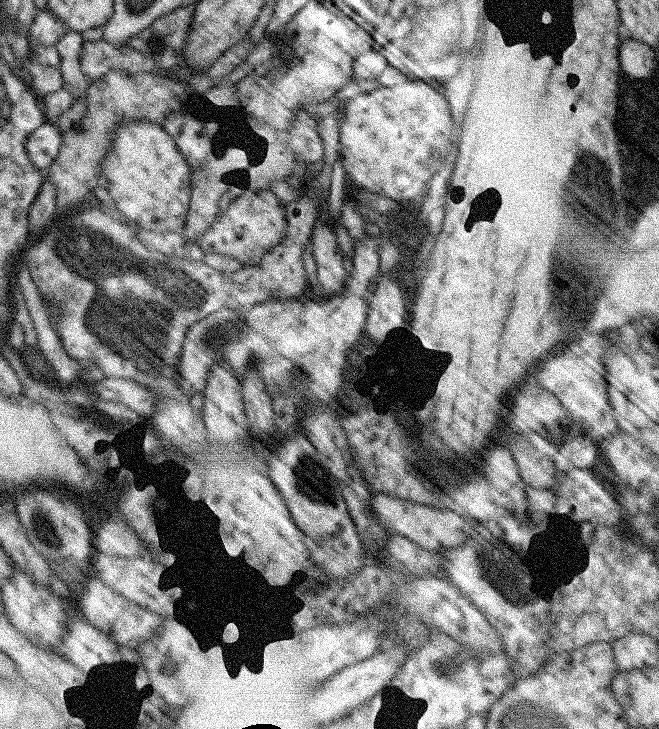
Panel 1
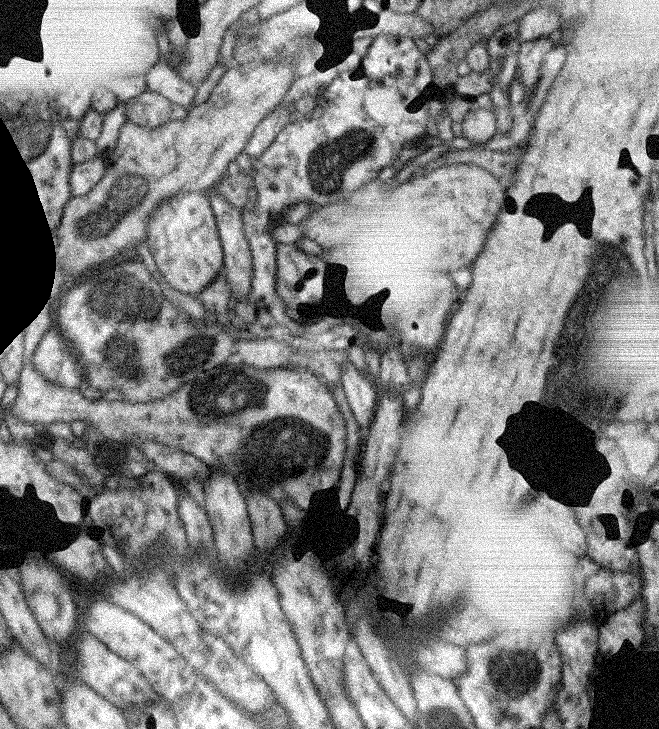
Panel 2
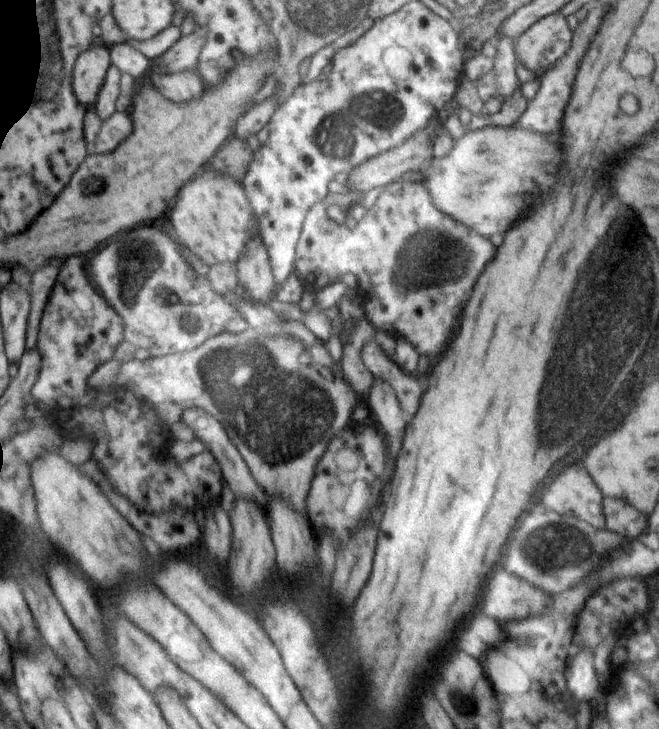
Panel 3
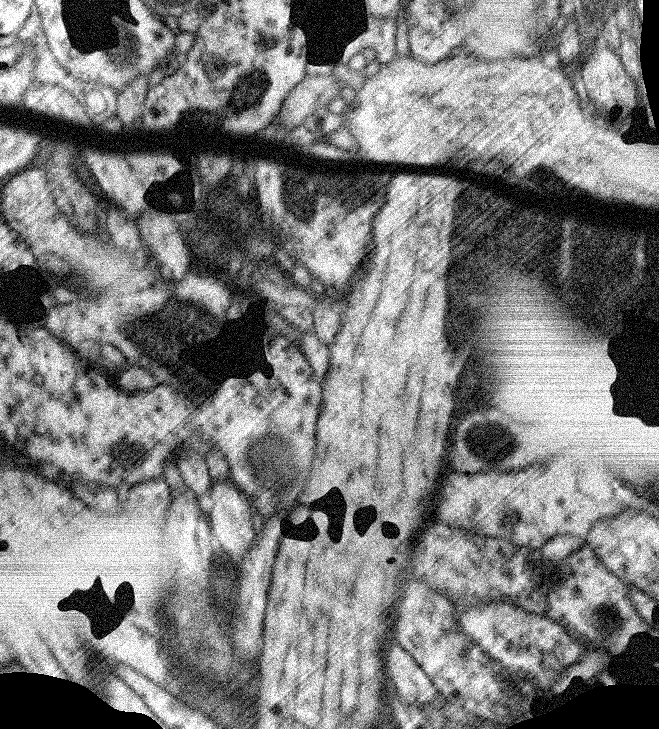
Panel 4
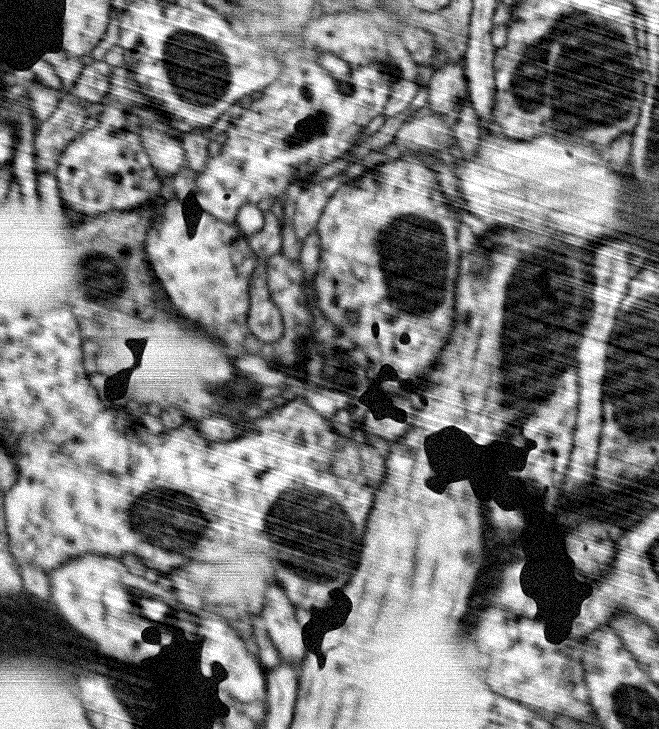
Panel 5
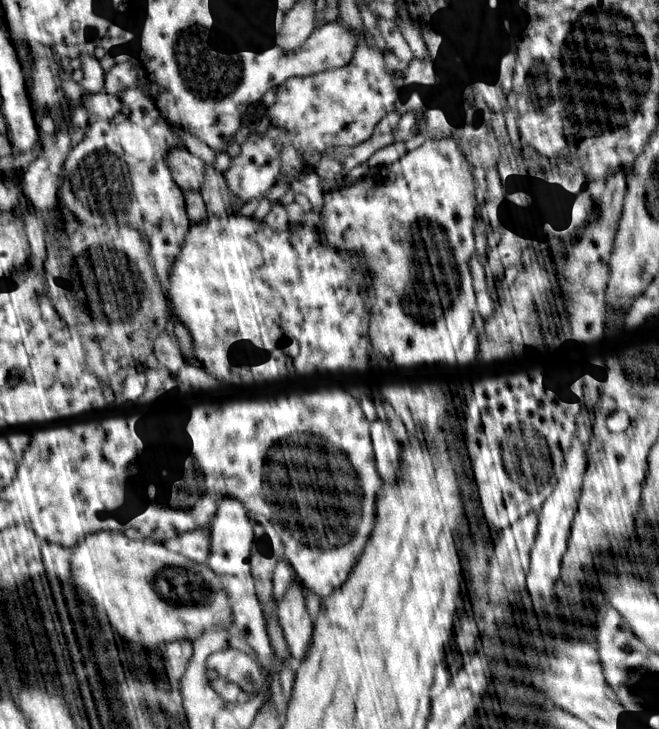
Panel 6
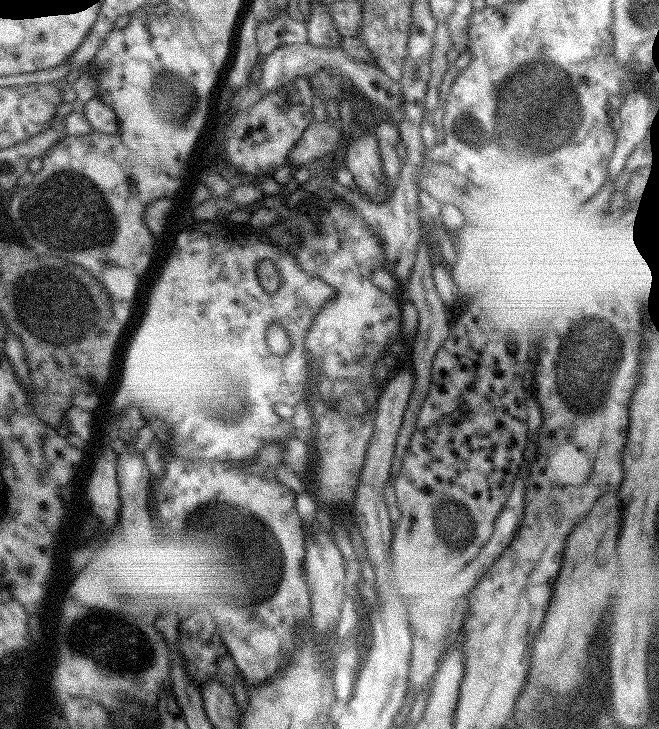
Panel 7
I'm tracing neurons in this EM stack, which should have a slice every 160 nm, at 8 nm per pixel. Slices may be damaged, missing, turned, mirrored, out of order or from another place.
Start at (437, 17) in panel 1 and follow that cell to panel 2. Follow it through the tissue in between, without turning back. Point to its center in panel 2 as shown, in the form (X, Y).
(479, 125)

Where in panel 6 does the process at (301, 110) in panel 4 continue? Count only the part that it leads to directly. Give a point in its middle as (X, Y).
(479, 143)

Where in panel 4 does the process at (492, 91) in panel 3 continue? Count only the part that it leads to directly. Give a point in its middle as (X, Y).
(380, 35)

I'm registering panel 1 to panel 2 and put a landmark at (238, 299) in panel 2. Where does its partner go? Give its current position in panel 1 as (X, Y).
(223, 247)

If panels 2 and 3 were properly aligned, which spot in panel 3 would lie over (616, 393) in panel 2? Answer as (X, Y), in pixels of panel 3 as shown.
(627, 357)

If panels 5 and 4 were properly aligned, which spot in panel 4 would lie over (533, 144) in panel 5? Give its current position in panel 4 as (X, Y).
(467, 82)

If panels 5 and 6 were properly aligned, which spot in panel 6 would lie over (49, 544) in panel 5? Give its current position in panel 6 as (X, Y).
(47, 504)

